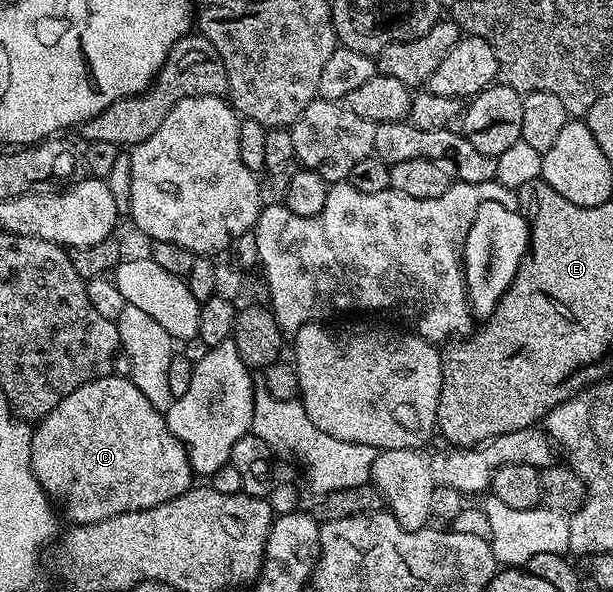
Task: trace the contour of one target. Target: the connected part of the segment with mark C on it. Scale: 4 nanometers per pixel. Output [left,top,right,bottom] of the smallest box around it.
[31,373,194,526]

